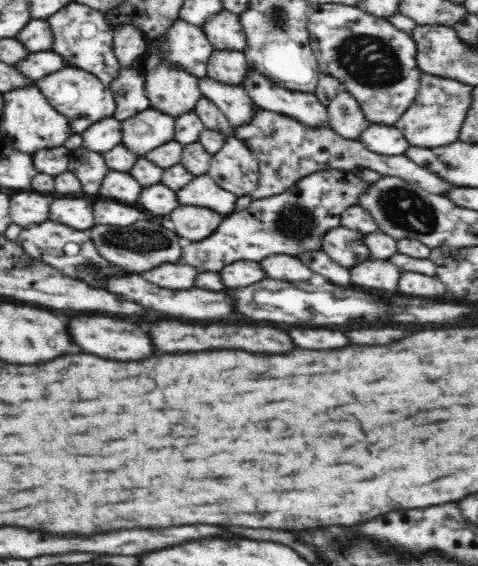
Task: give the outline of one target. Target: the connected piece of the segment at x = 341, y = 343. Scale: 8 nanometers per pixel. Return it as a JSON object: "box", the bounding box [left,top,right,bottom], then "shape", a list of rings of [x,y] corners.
{"box":[289,328,349,350],"shape":[[[311,328],[311,330],[291,330],[289,336],[293,342],[301,348],[309,350],[335,350],[349,346],[349,338],[343,332],[337,330],[323,330],[323,328]]]}

